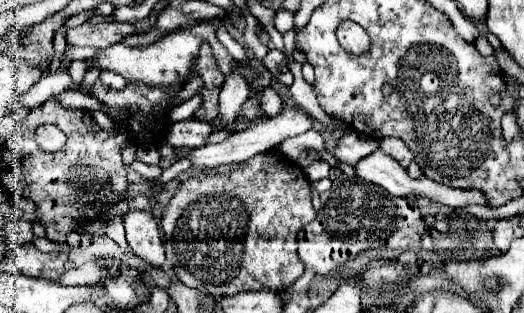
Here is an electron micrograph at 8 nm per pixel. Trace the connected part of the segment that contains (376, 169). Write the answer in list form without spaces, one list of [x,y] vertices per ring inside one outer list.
[[[375,150],[375,152],[369,154],[369,156],[365,156],[365,158],[355,166],[355,170],[357,170],[357,176],[359,176],[359,178],[363,178],[363,180],[367,180],[367,182],[373,182],[373,184],[379,184],[379,186],[385,188],[391,196],[401,196],[401,198],[421,196],[421,198],[427,198],[427,200],[431,200],[431,202],[445,204],[445,206],[449,206],[449,208],[453,208],[453,210],[463,210],[465,206],[471,206],[471,204],[479,204],[479,206],[491,208],[491,204],[489,204],[489,200],[487,200],[487,196],[485,196],[483,192],[479,192],[479,190],[449,188],[449,186],[445,186],[445,184],[441,184],[441,182],[435,182],[435,180],[431,180],[431,178],[427,178],[427,176],[411,178],[411,176],[407,174],[407,170],[405,170],[401,164],[397,164],[397,160],[393,160],[391,156],[379,152],[379,150]]]

